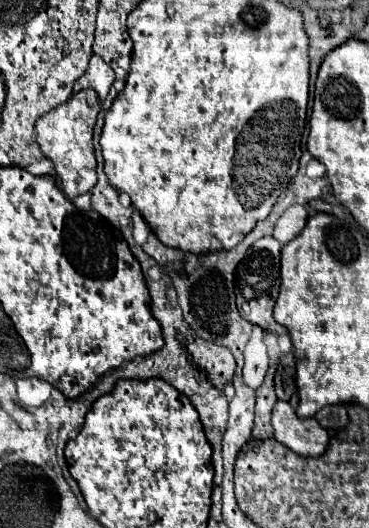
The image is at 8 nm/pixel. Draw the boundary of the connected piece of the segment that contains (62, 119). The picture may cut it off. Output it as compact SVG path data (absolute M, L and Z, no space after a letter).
M93 89L75 93L67 103L55 107L37 119L37 145L41 153L53 161L53 167L63 183L65 195L71 199L75 195L87 193L97 183L97 159L93 149L93 127L99 115L99 97Z

